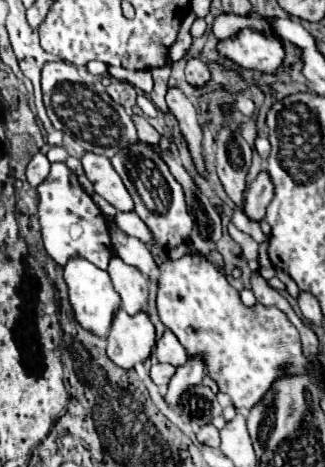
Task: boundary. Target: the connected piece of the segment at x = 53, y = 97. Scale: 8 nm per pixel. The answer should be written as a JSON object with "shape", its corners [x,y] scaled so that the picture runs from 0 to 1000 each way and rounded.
{"shape":[[[197,131],[142,135],[129,143],[129,199],[142,233],[154,221],[172,251],[222,281],[234,306],[265,323],[345,336],[363,319],[400,310],[400,302],[425,302],[400,246],[369,225],[351,225],[351,216],[326,216],[277,173],[246,165],[228,139]]]}

